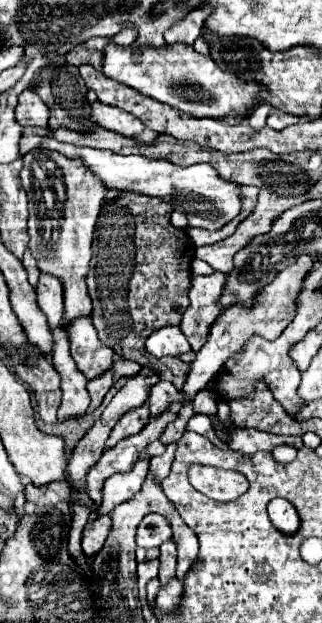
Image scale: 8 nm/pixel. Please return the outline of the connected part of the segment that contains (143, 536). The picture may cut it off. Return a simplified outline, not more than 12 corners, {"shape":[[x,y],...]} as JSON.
{"shape":[[147,514],[137,528],[137,546],[153,548],[171,540],[161,514]]}

